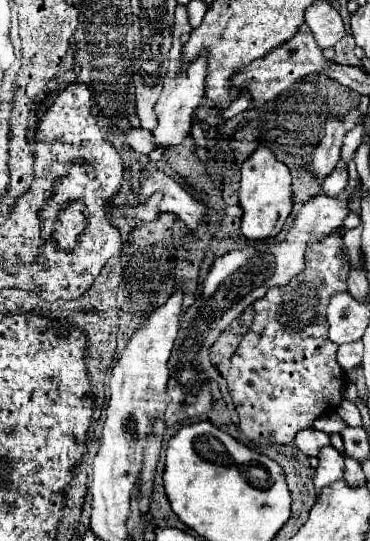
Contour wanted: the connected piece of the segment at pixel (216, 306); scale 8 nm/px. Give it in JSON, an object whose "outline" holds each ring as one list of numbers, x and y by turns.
{"outline":[[341,191,335,197,329,197,325,193,309,199,299,215,295,217,295,223,289,231,289,237,281,243,257,243,249,245,243,251,229,251,227,255,219,257,209,271,201,301,195,301,187,313,181,319,179,335,173,345,173,353,169,359,169,385,167,385,167,395,169,395,169,405,165,413,167,427,191,419,191,417,201,417,207,411,211,411,211,391,209,391,209,381,207,381,207,371,211,369,209,363,209,347,213,341,217,341,219,333,231,325,235,317,239,317,253,301,261,299,267,289,287,285,287,281,305,267,305,249,309,239,319,239,323,235,333,233,337,227,341,227,343,219,349,213,349,199,351,191]]}

